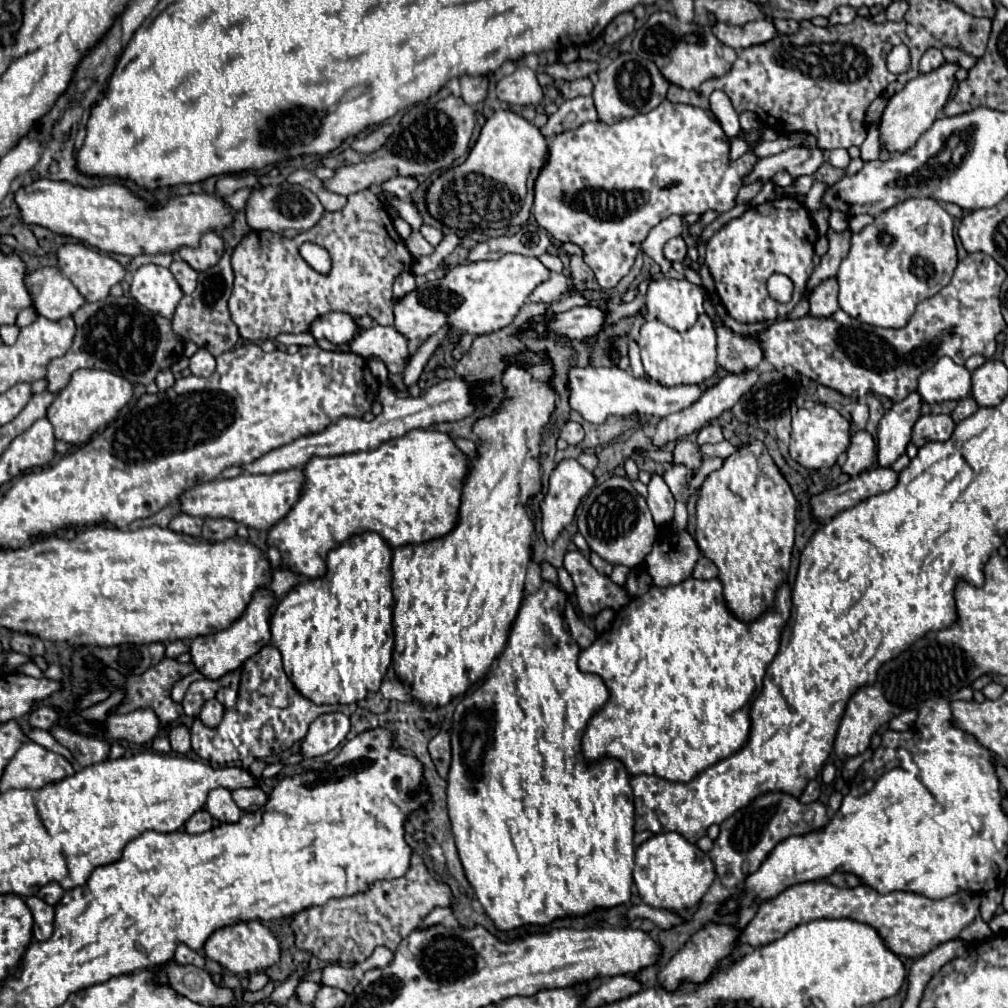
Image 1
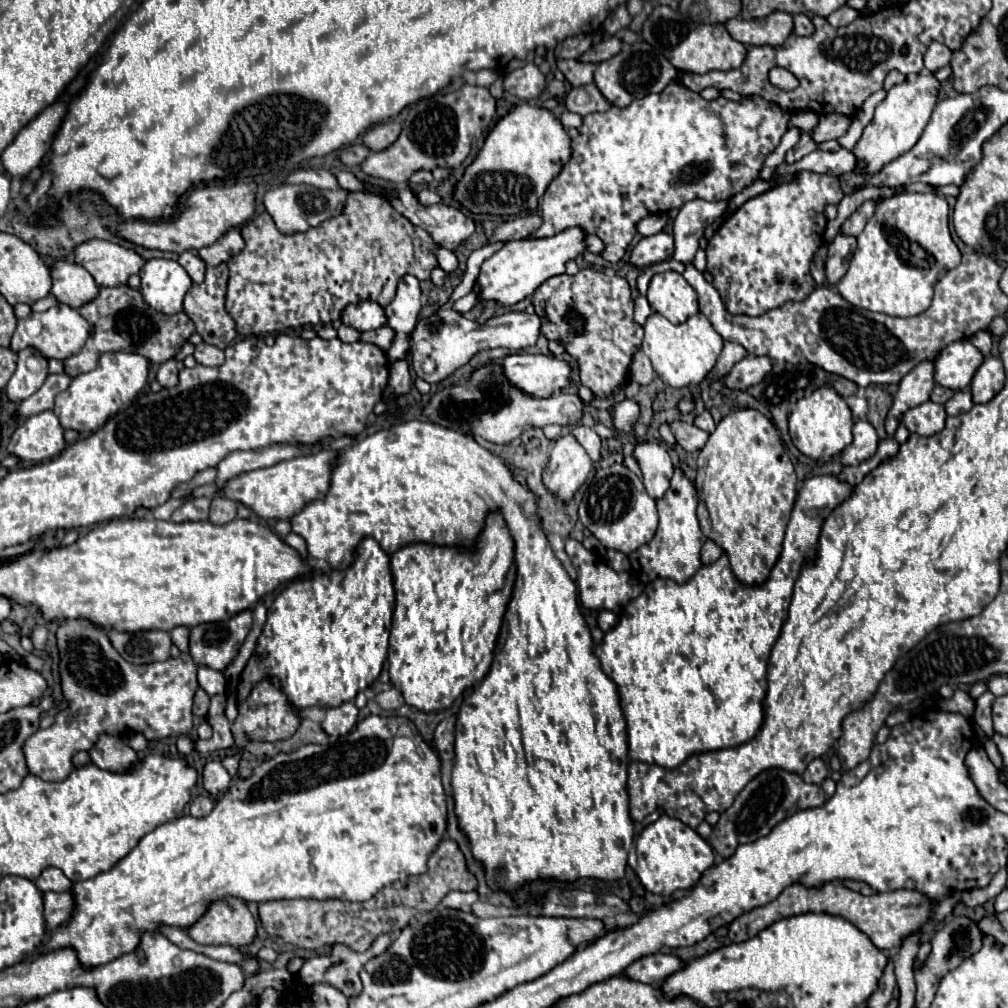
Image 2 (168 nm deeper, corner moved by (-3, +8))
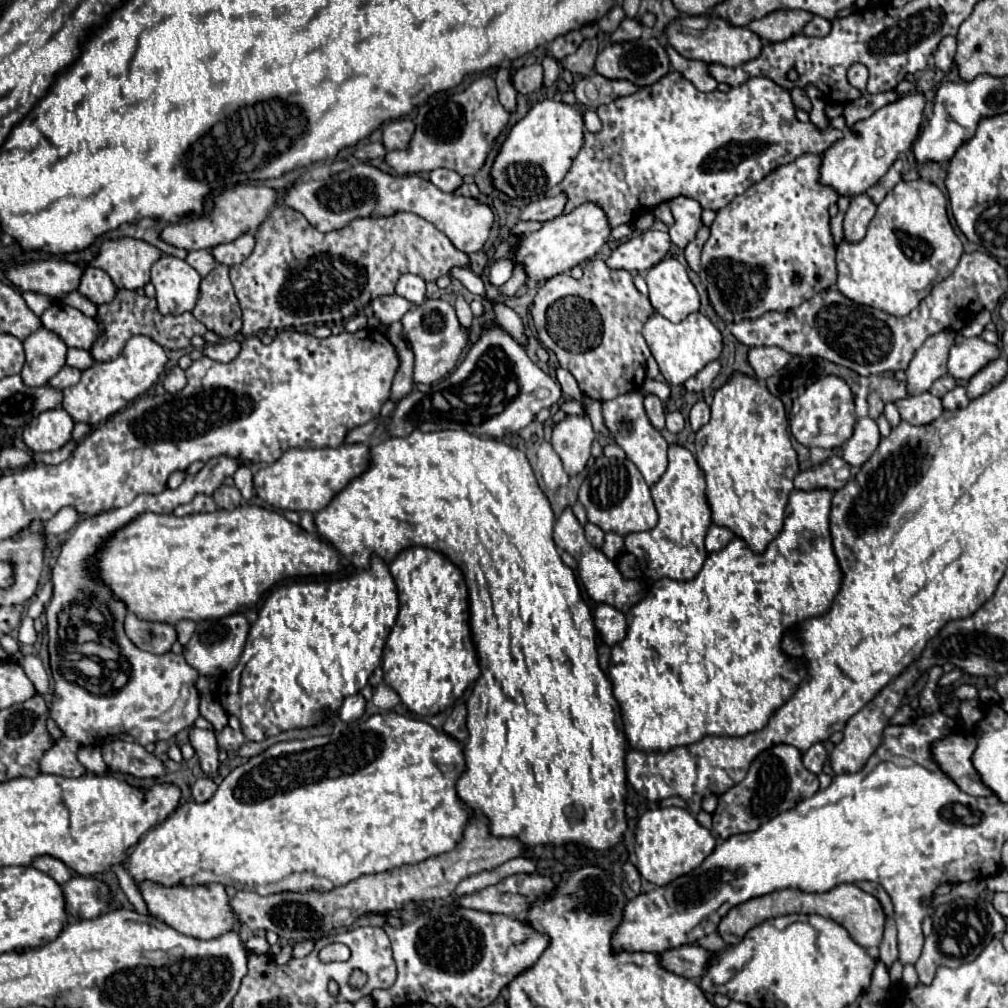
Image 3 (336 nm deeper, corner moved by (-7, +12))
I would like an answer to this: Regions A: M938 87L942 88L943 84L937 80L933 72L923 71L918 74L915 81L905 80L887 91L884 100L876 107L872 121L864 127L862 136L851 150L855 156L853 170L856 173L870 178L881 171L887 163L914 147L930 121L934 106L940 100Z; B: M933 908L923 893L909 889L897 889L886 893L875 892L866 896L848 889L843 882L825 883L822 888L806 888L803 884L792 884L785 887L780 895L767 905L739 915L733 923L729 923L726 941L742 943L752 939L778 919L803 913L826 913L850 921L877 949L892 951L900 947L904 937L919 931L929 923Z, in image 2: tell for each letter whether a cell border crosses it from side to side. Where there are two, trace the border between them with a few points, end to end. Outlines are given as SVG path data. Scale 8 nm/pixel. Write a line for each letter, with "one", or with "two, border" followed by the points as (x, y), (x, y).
A: one
B: one

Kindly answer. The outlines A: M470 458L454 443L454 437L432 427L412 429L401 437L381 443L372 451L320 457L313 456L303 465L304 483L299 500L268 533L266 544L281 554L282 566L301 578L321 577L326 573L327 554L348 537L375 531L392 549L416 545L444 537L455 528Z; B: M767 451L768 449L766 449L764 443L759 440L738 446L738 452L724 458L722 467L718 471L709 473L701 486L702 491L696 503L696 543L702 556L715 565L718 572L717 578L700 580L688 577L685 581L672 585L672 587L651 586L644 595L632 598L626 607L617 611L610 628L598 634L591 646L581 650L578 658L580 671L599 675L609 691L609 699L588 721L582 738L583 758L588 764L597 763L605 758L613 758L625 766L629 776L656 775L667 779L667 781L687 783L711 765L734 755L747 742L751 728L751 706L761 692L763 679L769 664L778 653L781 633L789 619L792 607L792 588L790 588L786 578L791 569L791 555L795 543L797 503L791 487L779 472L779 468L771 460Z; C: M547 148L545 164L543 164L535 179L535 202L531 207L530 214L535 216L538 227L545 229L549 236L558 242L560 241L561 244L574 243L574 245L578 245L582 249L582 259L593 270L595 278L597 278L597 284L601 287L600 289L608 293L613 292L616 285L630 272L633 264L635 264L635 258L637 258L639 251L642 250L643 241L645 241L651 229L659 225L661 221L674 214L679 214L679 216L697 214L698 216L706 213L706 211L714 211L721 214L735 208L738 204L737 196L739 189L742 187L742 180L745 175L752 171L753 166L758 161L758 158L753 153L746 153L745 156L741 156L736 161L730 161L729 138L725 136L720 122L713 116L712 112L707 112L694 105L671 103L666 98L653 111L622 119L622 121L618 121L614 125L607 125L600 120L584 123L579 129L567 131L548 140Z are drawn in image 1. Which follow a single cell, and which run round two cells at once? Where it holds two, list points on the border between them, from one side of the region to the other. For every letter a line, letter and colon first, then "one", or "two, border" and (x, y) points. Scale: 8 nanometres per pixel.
A: one
B: two, border (718, 577), (728, 610), (745, 622), (754, 621), (772, 605), (777, 587), (785, 580)
C: one

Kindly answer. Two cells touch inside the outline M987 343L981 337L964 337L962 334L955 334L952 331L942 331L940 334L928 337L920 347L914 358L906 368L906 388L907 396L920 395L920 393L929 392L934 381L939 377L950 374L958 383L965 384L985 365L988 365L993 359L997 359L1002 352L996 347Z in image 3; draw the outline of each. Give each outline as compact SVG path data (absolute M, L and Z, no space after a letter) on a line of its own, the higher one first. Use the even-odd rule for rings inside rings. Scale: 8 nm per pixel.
M942 331L928 337L906 368L907 396L929 392L934 381L947 375L949 350L953 345L955 332Z
M955 334L953 345L949 350L947 374L958 383L969 382L969 379L980 369L1002 355L996 346L987 343L979 336L969 338L962 334Z

